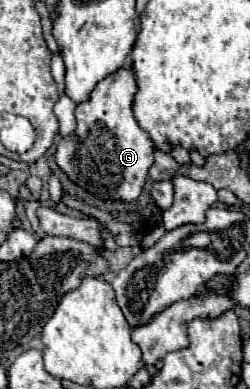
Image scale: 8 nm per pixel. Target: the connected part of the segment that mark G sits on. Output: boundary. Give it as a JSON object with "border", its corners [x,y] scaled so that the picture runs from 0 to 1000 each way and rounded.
{"border":[[[488,172],[408,203],[360,244],[360,260],[304,275],[304,332],[240,357],[216,393],[224,424],[272,460],[408,517],[552,517],[592,460],[592,434],[616,419],[608,362],[536,311],[536,229],[536,188],[520,188],[520,172]]]}

